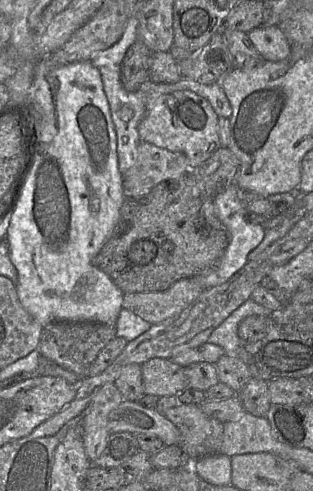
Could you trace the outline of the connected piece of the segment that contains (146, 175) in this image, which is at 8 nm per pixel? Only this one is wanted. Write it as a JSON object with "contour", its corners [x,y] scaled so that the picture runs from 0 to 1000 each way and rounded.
{"contour":[[[450,287],[428,334],[393,356],[399,407],[460,399],[505,375],[569,363],[604,346],[604,328],[585,312]]]}

